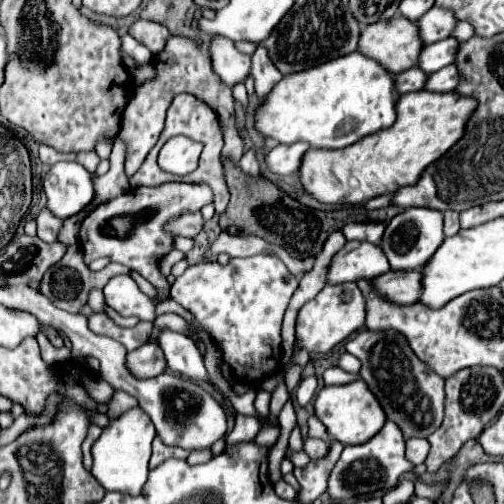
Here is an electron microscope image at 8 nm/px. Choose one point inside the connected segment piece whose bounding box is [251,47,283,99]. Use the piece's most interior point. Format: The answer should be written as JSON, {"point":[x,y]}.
{"point":[266,76]}

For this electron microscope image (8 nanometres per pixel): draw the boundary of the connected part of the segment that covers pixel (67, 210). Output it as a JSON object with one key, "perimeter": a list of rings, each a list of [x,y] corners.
{"perimeter":[[[75,161],[55,163],[43,177],[43,191],[47,195],[47,209],[63,221],[93,201],[91,175]]]}

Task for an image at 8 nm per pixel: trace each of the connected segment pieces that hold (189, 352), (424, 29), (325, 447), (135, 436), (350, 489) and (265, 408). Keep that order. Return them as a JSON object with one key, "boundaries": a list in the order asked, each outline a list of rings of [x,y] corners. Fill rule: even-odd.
{"boundaries":[[[[161,331],[159,333],[159,347],[165,353],[167,367],[183,375],[195,383],[209,383],[209,375],[203,363],[203,357],[195,345],[195,341],[183,333]]],[[[433,7],[417,23],[419,23],[419,33],[423,35],[423,43],[429,45],[449,37],[457,25],[457,17],[451,9]]],[[[307,437],[307,439],[303,441],[303,451],[305,451],[313,461],[317,461],[317,459],[327,457],[327,453],[329,453],[329,443],[325,443],[325,441],[321,441],[321,439],[311,439],[311,437]]],[[[139,407],[123,413],[119,419],[113,419],[109,427],[103,429],[101,437],[91,447],[93,455],[93,477],[107,491],[125,491],[131,495],[139,495],[149,473],[149,457],[151,457],[151,441],[155,437],[155,427],[147,413]]],[[[387,421],[385,427],[375,437],[371,437],[367,443],[343,449],[339,461],[335,463],[335,467],[329,475],[327,491],[333,497],[333,501],[339,503],[339,501],[347,501],[353,495],[367,495],[367,493],[379,491],[379,489],[393,489],[399,483],[401,475],[405,475],[411,469],[413,469],[413,465],[405,459],[403,433],[397,423]]],[[[259,391],[257,397],[255,397],[255,409],[261,417],[267,417],[269,415],[269,401],[271,401],[271,393],[267,391]]]]}

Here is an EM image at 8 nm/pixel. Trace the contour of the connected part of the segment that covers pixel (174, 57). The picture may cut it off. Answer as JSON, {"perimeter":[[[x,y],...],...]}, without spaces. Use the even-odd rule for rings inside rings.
{"perimeter":[[[173,35],[173,37],[169,37],[165,49],[151,59],[151,65],[155,69],[155,77],[145,81],[135,91],[127,109],[123,111],[121,129],[123,129],[123,141],[127,141],[125,174],[131,177],[137,171],[137,167],[141,166],[147,153],[151,151],[151,145],[157,143],[157,139],[163,131],[163,125],[165,125],[165,111],[167,111],[169,103],[173,101],[173,97],[179,93],[189,93],[189,95],[201,97],[201,101],[205,101],[221,117],[221,127],[223,127],[223,137],[225,137],[223,157],[229,157],[231,161],[239,161],[245,151],[245,143],[243,143],[243,137],[241,137],[237,121],[235,121],[235,111],[233,111],[235,101],[231,95],[231,89],[223,85],[223,81],[217,73],[213,73],[209,41],[197,43],[195,39]]]}

